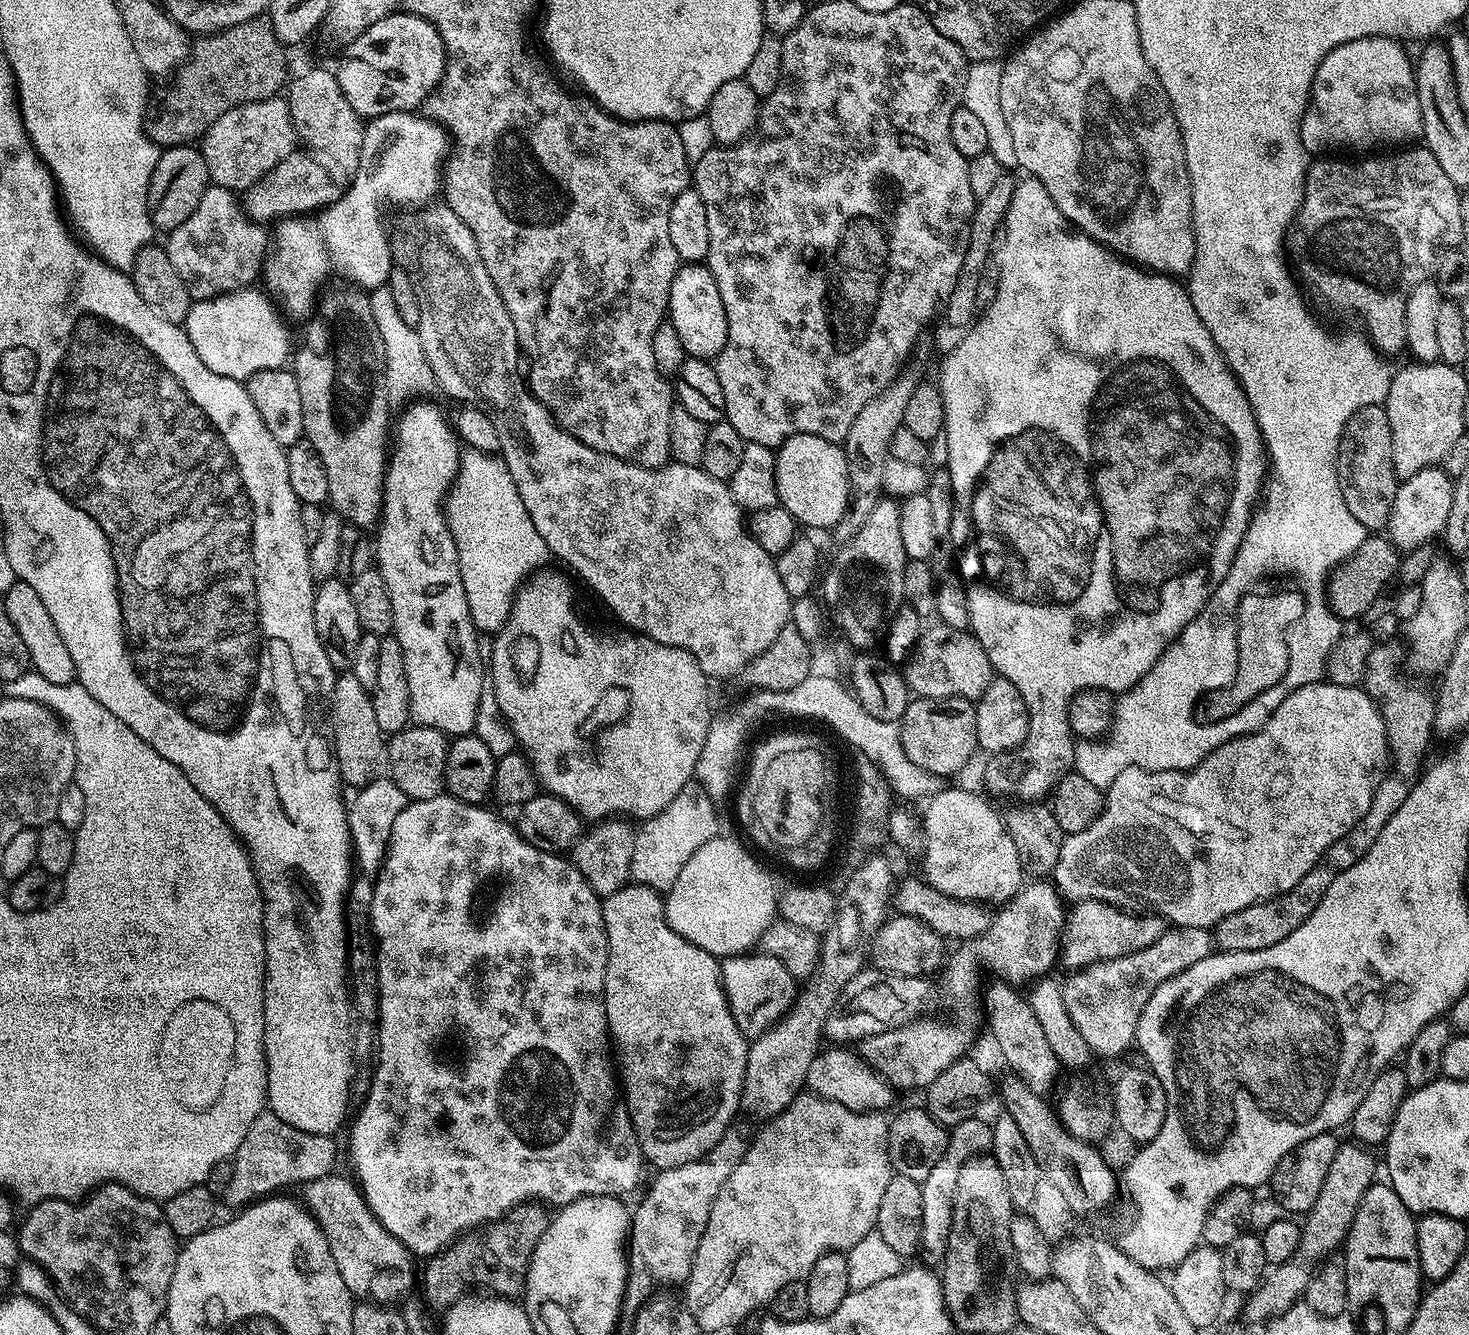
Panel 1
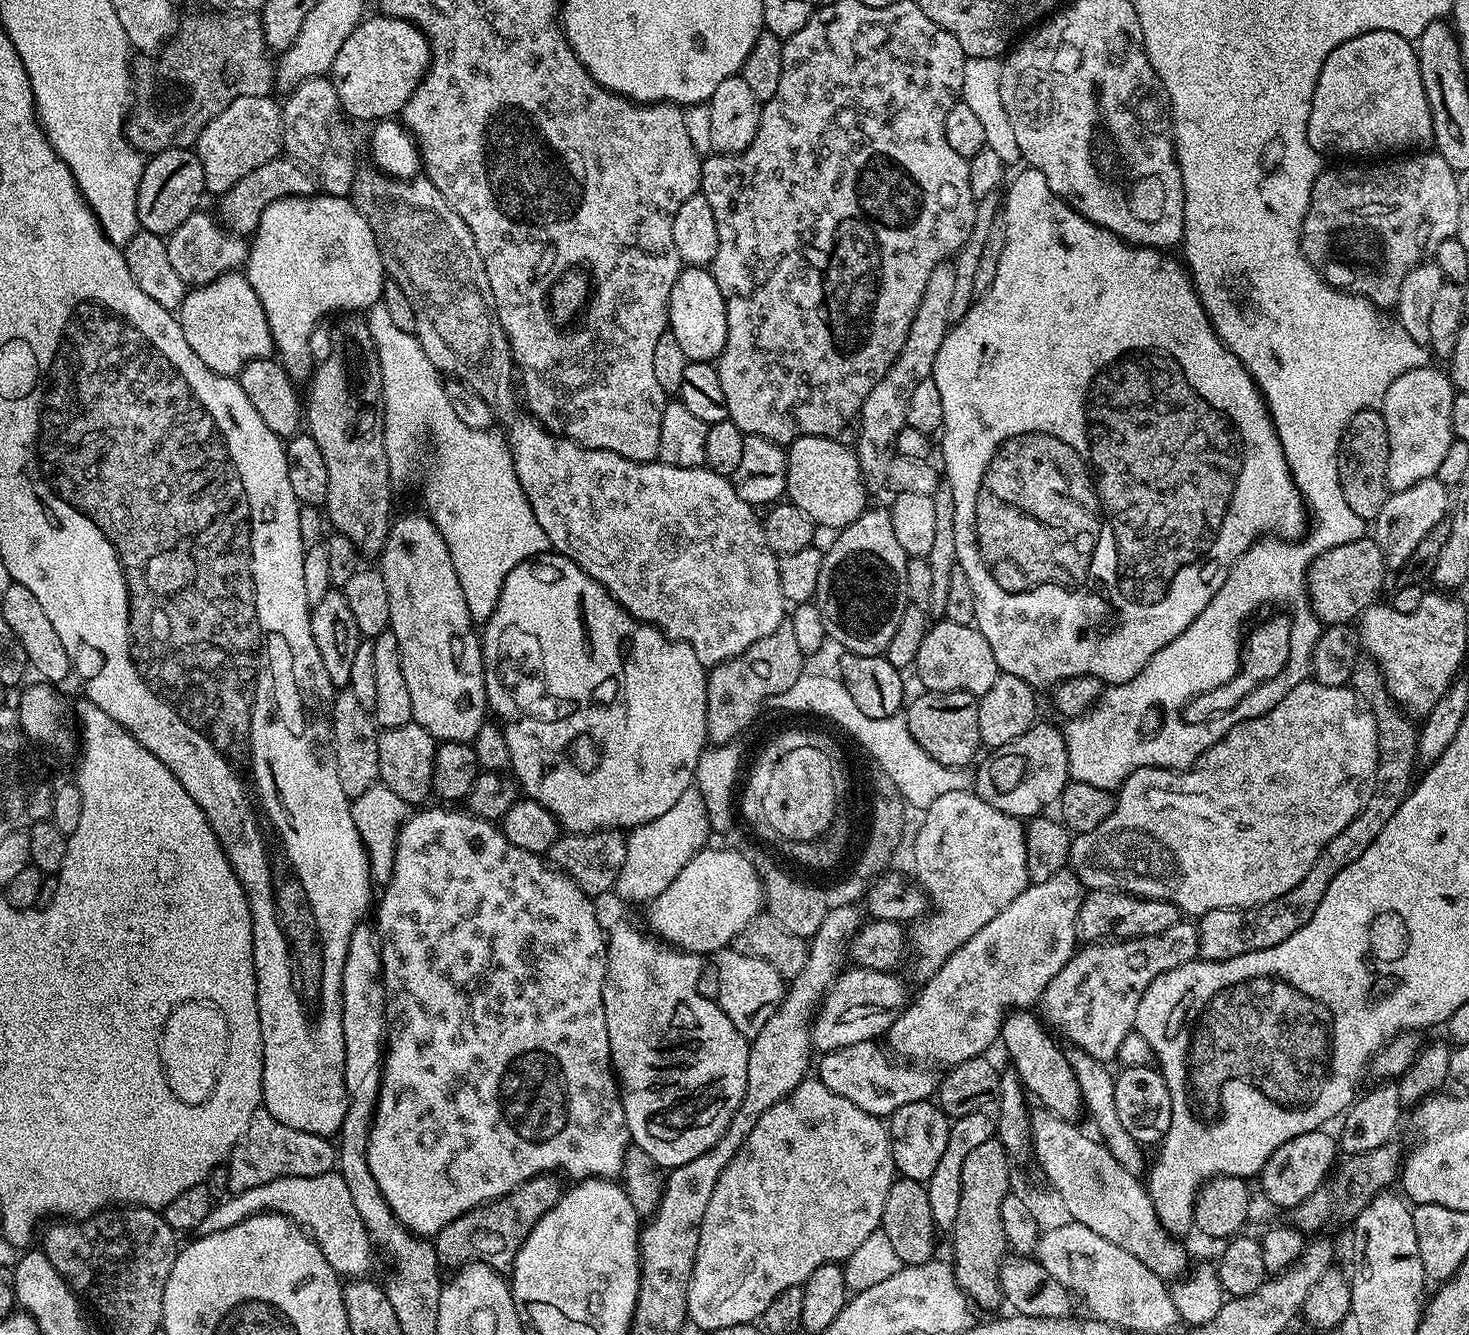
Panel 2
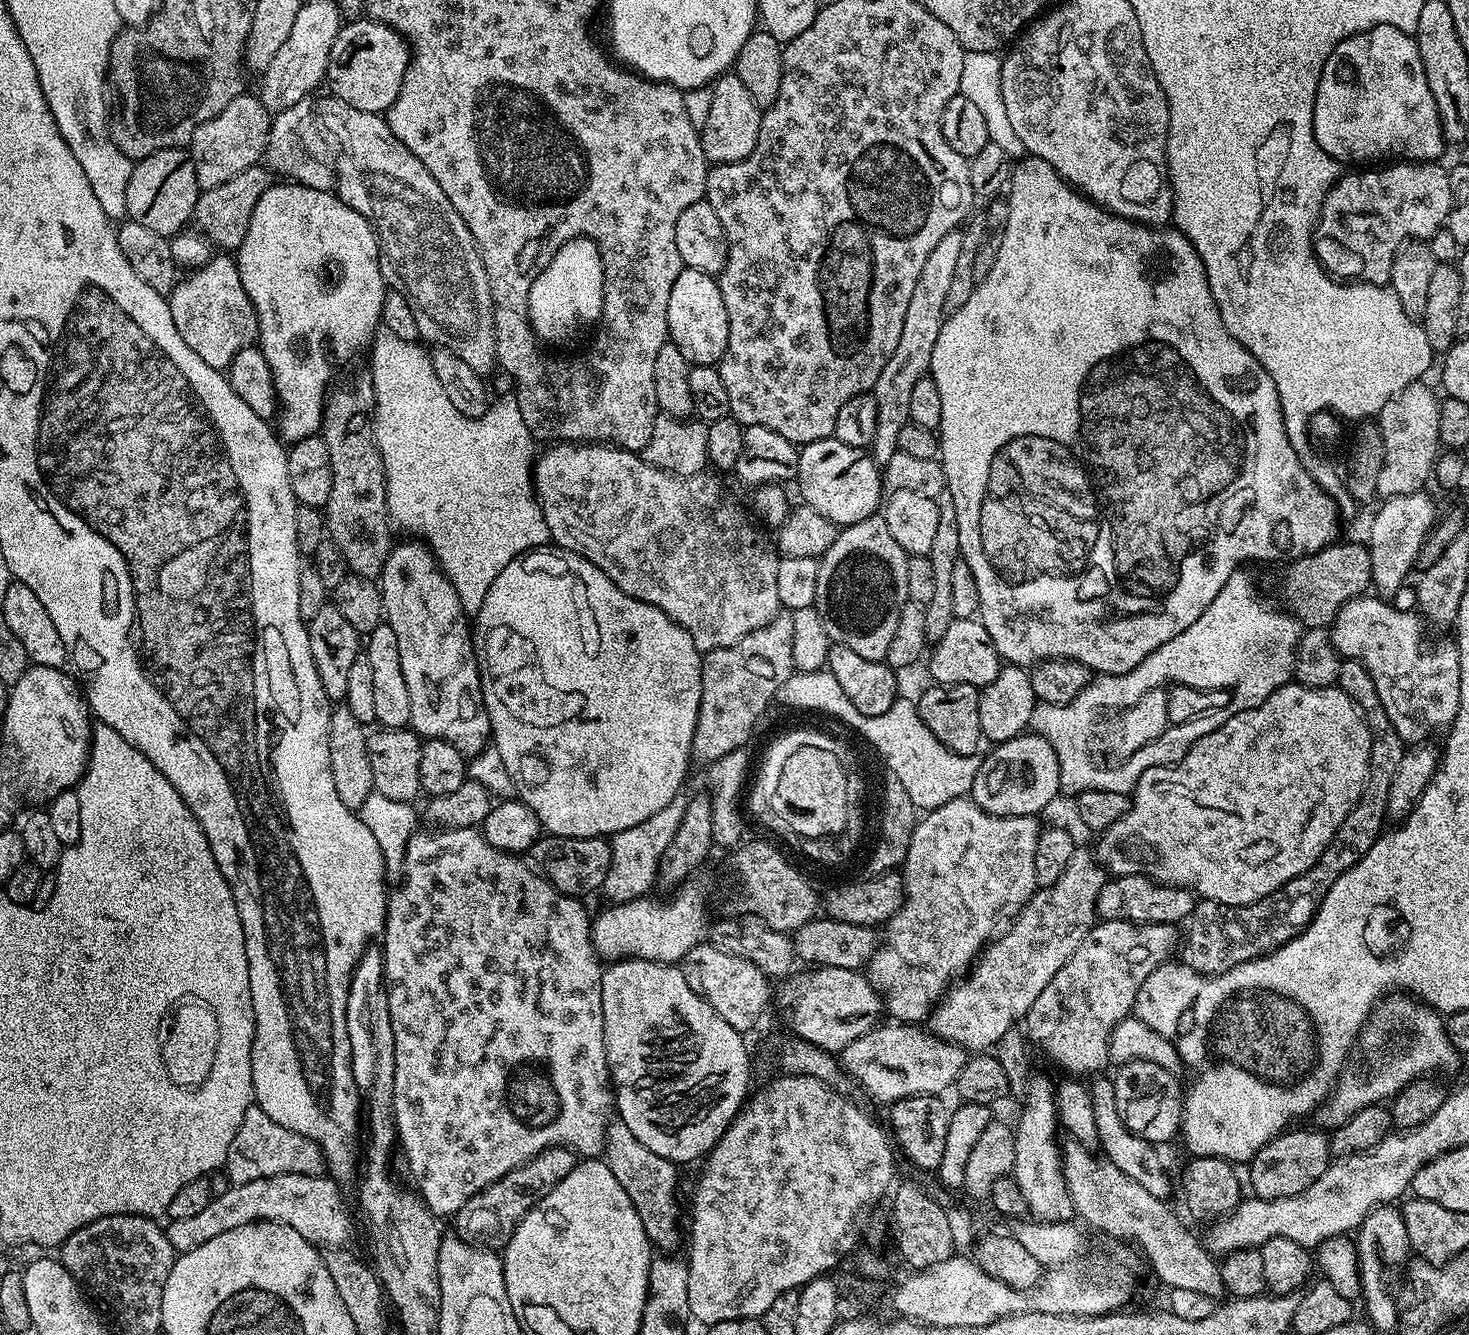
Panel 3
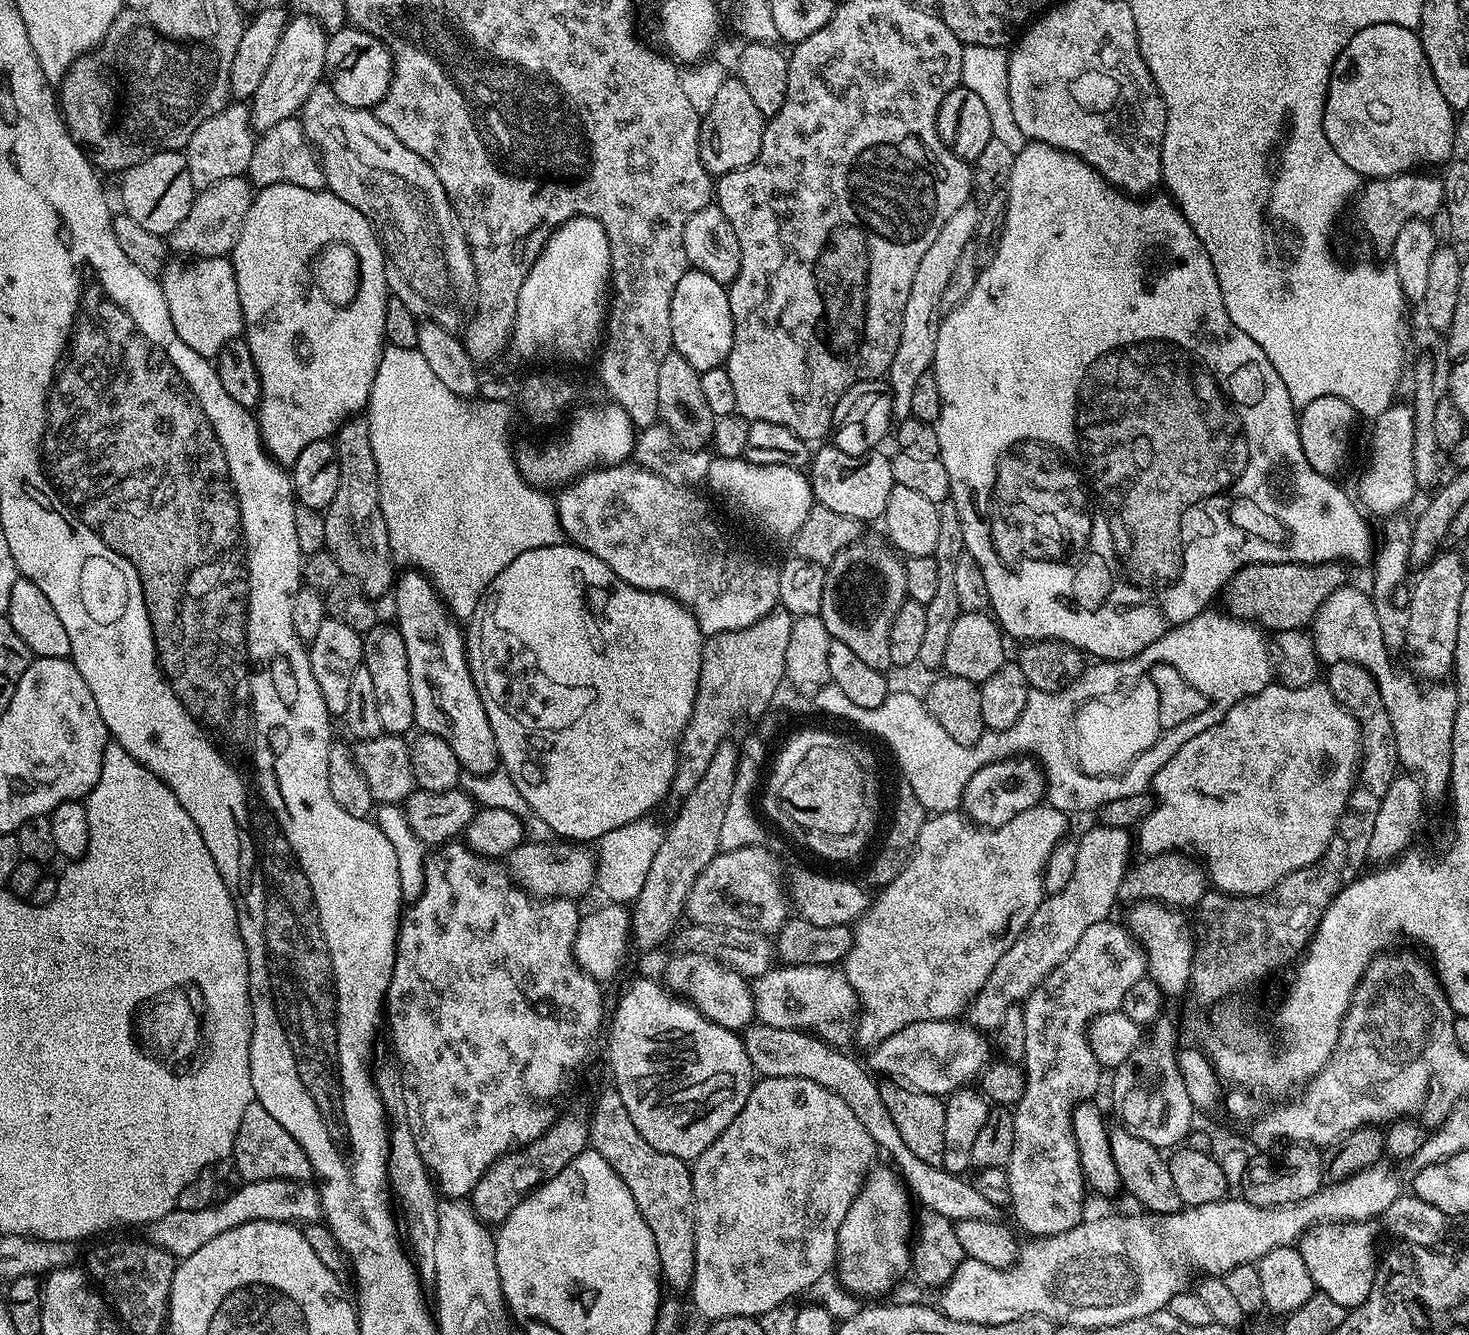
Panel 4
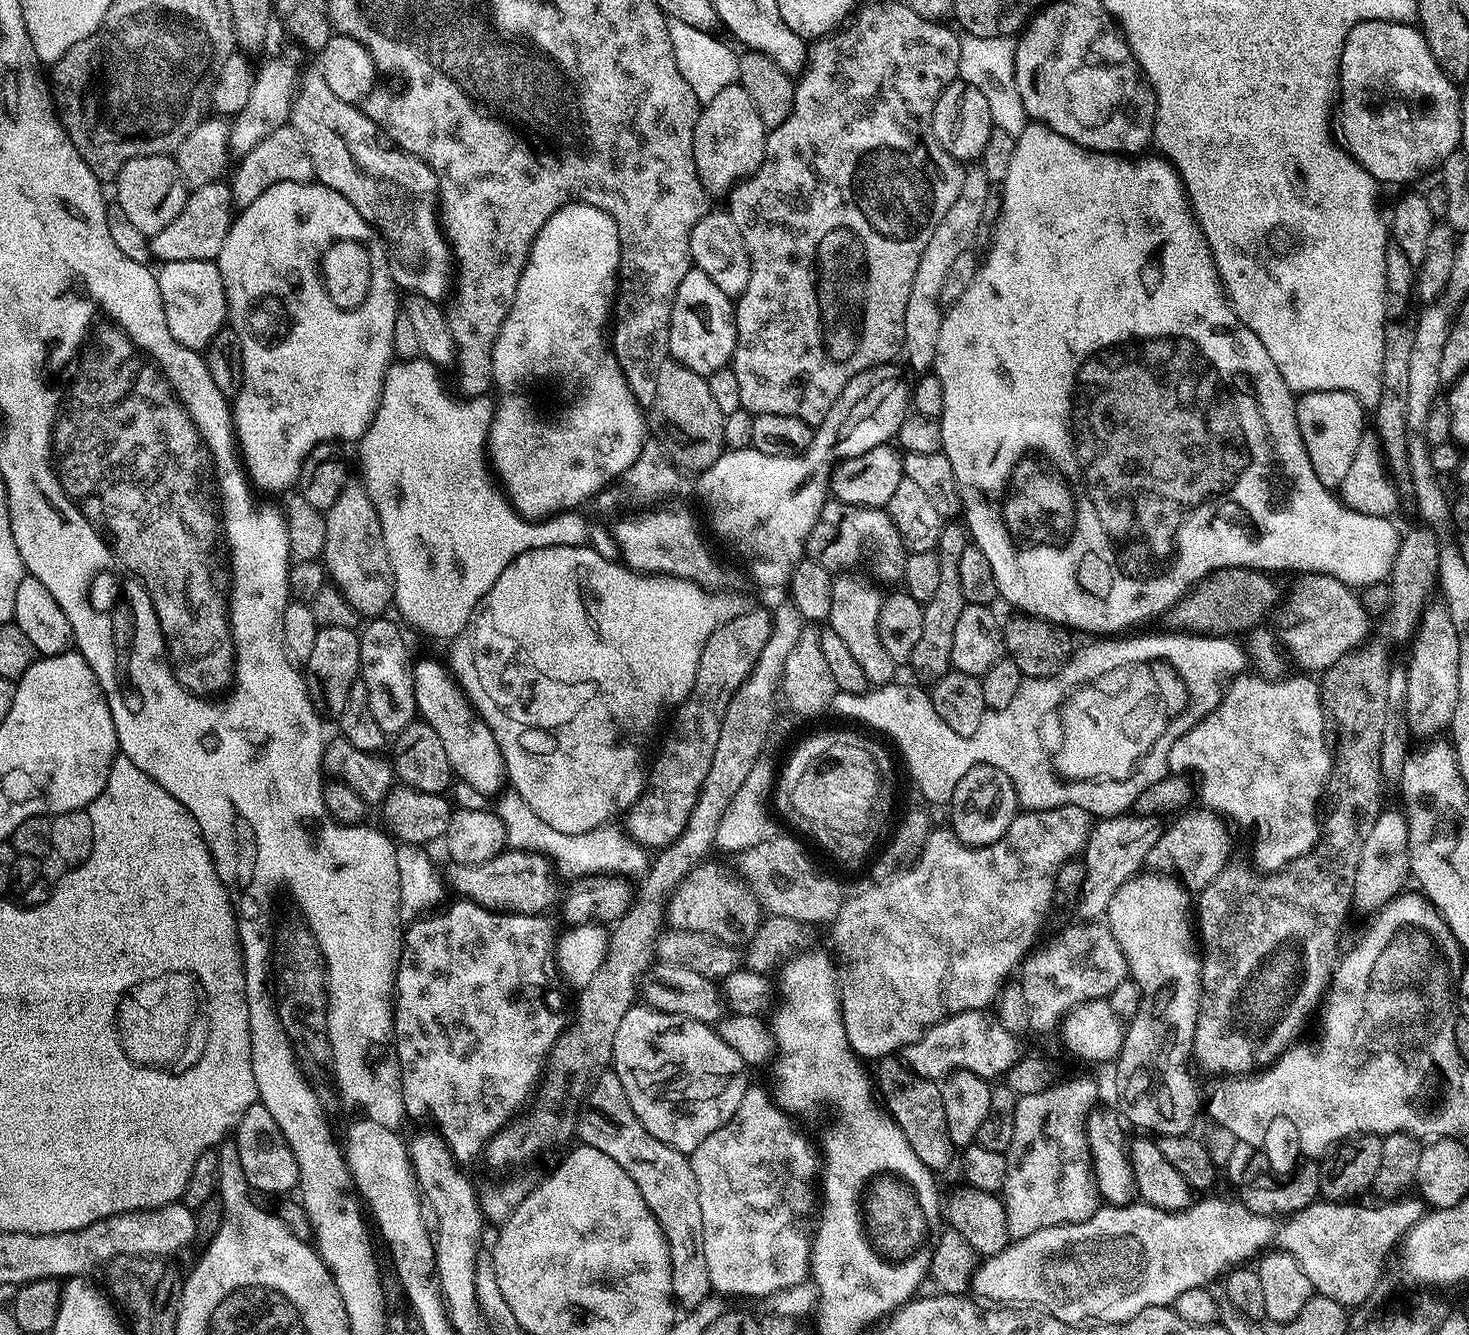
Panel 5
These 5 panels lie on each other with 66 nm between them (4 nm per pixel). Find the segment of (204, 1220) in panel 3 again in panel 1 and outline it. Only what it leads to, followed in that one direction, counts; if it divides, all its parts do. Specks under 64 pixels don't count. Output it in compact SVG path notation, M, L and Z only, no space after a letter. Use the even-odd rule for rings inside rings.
M339 1174L323 1176L317 1180L310 1181L303 1185L302 1203L311 1212L312 1217L318 1222L322 1234L330 1248L330 1254L334 1258L334 1266L338 1266L338 1274L346 1282L346 1286L357 1297L364 1298L369 1292L371 1299L376 1302L392 1302L404 1292L404 1287L412 1280L412 1260L403 1244L396 1236L392 1236L385 1228L376 1221L375 1216L368 1209L368 1204L364 1201L363 1193L351 1179L348 1180Z

